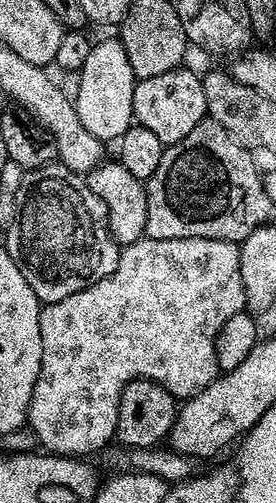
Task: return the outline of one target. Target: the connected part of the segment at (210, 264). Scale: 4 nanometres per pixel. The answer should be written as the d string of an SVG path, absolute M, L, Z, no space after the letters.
M141 237L138 241L131 244L131 246L121 247L120 253L118 255L118 266L115 270L108 276L104 276L104 280L100 280L96 284L92 284L88 288L84 288L80 292L72 292L72 296L64 296L64 300L59 302L47 302L42 306L42 311L40 312L40 336L42 337L42 363L40 364L40 376L36 380L36 388L32 392L32 400L30 401L30 413L28 415L28 424L36 432L38 437L38 445L43 451L60 454L63 456L90 456L90 454L95 450L95 452L101 452L106 449L107 446L111 445L112 439L115 437L118 428L118 409L120 408L120 396L124 392L124 388L130 382L133 382L136 378L146 377L150 382L158 382L163 386L166 391L174 395L175 399L185 400L197 394L199 390L204 389L207 384L215 381L217 379L220 369L217 364L216 358L216 340L217 334L220 332L221 328L224 326L225 321L228 320L230 316L235 316L235 314L240 313L244 310L246 306L246 297L244 296L244 280L240 276L240 256L238 255L239 247L232 242L225 242L224 240L216 240L215 238L177 238L176 240L156 240L155 238Z

